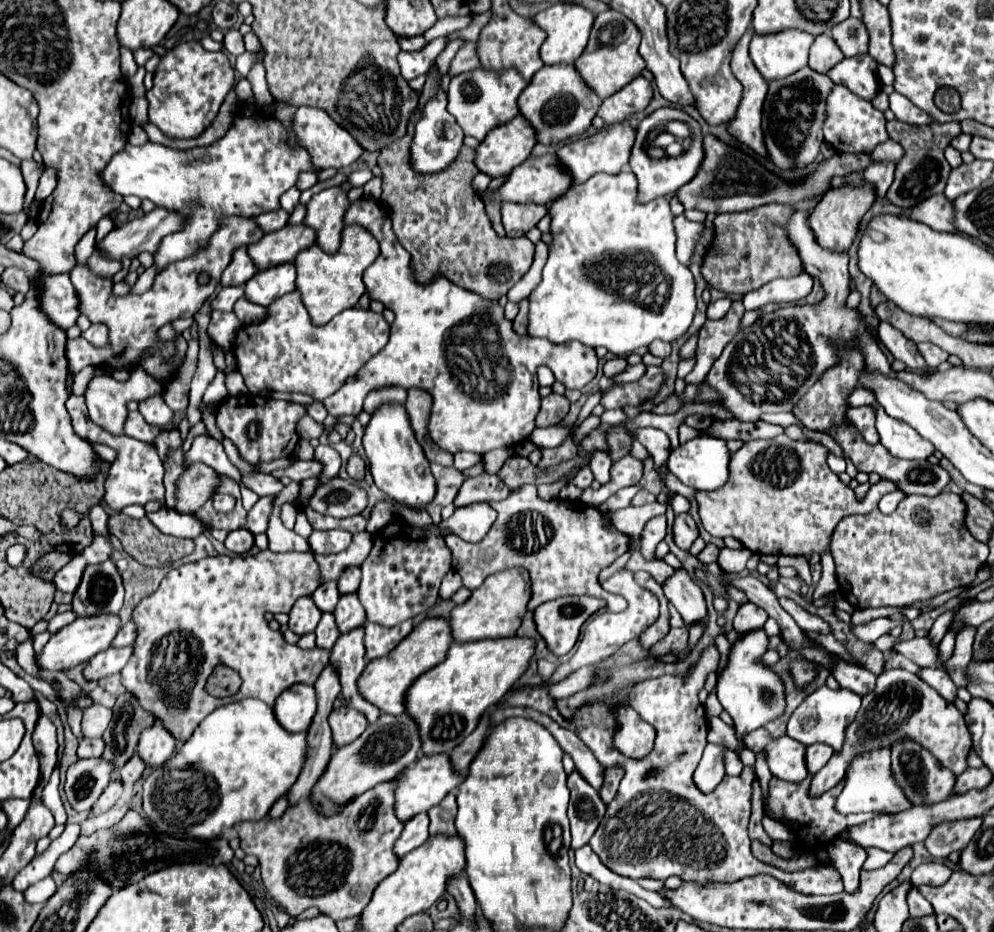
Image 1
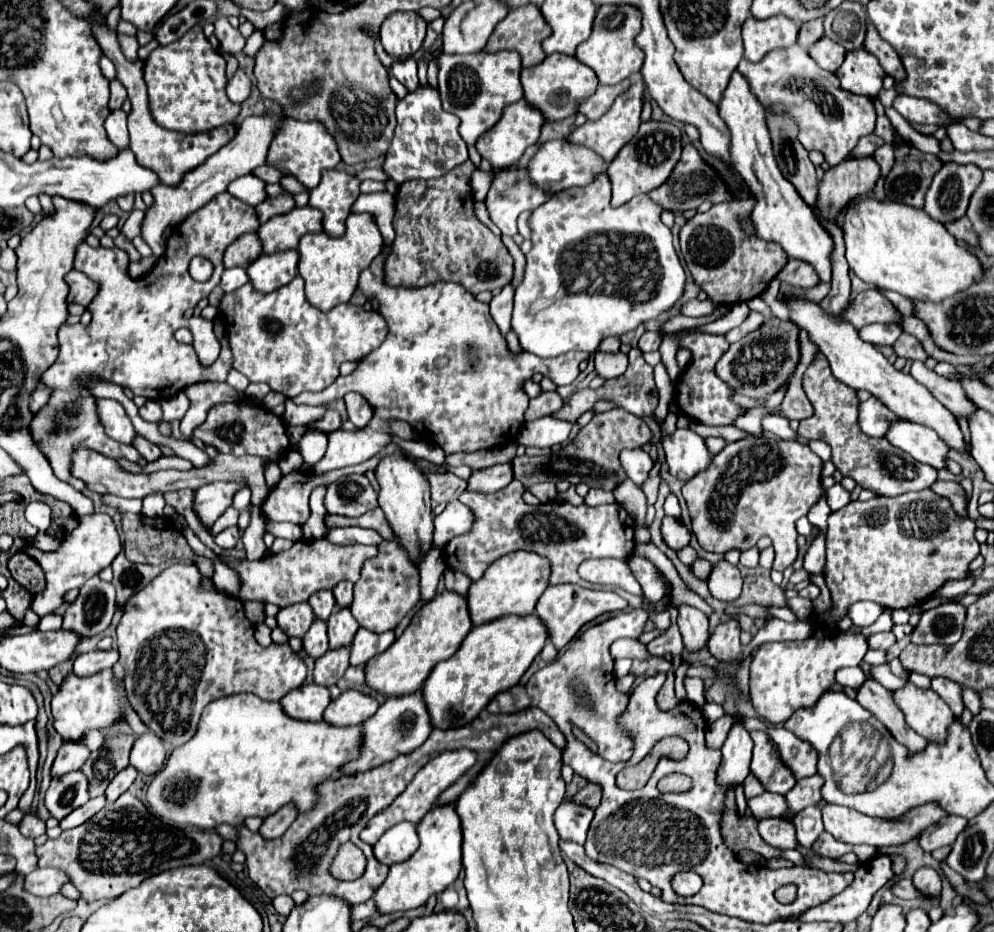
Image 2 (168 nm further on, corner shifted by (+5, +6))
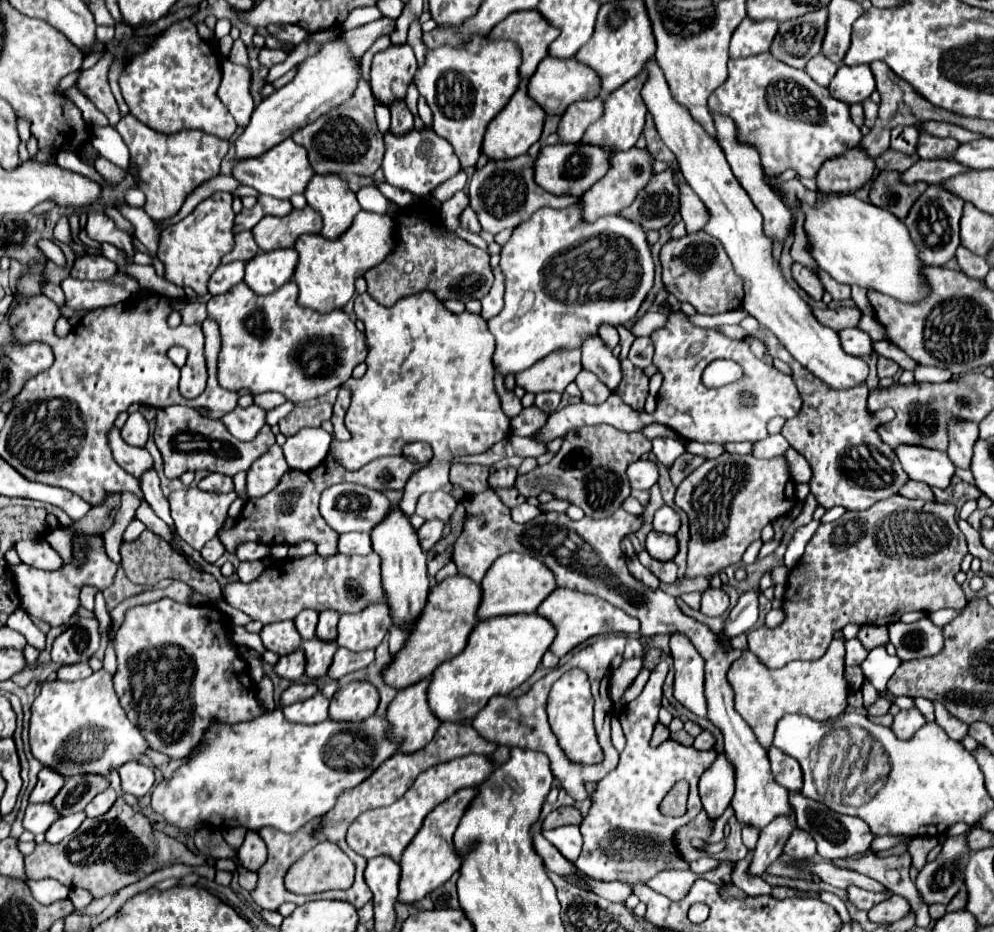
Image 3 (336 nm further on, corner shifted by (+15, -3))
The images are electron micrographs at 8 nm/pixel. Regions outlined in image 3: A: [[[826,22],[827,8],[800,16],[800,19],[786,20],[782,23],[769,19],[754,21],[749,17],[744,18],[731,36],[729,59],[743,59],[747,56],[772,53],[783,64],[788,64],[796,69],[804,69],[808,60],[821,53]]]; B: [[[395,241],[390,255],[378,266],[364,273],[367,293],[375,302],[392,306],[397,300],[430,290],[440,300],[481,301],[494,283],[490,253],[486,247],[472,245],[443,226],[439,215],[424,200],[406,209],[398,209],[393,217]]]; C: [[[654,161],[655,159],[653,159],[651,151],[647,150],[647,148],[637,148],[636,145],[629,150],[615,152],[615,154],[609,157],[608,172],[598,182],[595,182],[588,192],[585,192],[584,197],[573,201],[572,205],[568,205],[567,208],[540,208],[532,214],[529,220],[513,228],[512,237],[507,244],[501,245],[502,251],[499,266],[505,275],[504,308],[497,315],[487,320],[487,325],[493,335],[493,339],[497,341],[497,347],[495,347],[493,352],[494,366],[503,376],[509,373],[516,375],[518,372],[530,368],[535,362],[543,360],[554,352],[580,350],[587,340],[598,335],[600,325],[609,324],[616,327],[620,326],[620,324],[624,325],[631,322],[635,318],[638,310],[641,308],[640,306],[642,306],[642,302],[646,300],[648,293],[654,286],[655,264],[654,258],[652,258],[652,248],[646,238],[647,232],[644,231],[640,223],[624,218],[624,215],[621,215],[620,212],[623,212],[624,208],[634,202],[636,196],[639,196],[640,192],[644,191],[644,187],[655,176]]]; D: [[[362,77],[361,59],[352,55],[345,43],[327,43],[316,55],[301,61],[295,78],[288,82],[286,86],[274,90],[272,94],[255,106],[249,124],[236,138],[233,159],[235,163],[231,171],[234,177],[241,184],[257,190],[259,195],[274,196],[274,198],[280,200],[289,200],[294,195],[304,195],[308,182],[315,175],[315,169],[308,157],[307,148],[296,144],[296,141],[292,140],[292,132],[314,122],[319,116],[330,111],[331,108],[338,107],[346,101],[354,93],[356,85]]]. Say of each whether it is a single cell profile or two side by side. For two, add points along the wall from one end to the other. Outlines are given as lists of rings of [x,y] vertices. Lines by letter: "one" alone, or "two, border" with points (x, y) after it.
A: two, border (779, 23), (769, 48), (770, 52)
B: one
C: two, border (580, 198), (583, 202), (582, 215), (587, 220), (598, 219), (608, 214), (619, 214)
D: two, border (290, 137), (288, 136), (283, 139), (257, 158), (239, 160), (235, 163)

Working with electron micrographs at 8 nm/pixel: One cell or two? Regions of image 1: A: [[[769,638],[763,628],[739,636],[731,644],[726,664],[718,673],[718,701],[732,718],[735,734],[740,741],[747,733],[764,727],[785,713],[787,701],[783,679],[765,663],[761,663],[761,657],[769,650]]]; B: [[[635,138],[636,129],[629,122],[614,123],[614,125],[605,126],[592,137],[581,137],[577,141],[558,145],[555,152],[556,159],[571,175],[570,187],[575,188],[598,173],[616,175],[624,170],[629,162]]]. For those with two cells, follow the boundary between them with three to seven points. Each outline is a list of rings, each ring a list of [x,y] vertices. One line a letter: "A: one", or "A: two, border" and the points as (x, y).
A: one
B: one

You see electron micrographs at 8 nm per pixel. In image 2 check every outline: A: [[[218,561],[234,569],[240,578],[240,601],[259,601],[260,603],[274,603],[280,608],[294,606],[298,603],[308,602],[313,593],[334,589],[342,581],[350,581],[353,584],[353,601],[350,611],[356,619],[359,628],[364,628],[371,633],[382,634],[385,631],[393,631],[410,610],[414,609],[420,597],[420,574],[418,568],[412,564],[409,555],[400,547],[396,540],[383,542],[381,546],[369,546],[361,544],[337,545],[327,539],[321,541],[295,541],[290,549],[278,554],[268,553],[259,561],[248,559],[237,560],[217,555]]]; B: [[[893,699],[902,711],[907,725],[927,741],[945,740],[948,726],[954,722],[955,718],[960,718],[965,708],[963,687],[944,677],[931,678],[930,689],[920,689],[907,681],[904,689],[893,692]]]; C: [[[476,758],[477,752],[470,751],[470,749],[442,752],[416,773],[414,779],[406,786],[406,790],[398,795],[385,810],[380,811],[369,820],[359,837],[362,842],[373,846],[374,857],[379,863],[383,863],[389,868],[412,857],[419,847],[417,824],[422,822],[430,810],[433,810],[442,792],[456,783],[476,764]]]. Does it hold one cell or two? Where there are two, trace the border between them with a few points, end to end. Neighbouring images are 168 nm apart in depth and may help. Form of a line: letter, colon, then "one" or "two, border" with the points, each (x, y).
A: two, border (379, 546), (378, 553), (362, 565), (360, 576), (354, 584)
B: two, border (931, 687), (944, 701), (954, 718)
C: two, border (416, 824), (409, 821), (398, 822), (372, 845)

